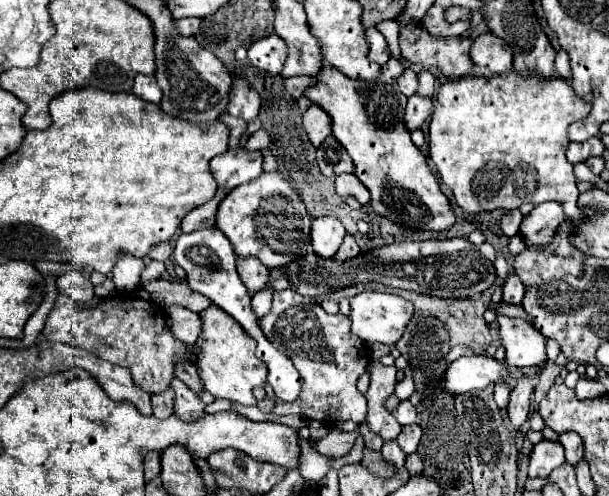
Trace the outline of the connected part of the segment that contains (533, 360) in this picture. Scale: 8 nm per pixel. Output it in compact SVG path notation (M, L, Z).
M497 316L499 336L507 352L507 364L517 368L533 368L547 362L547 338L527 318Z

